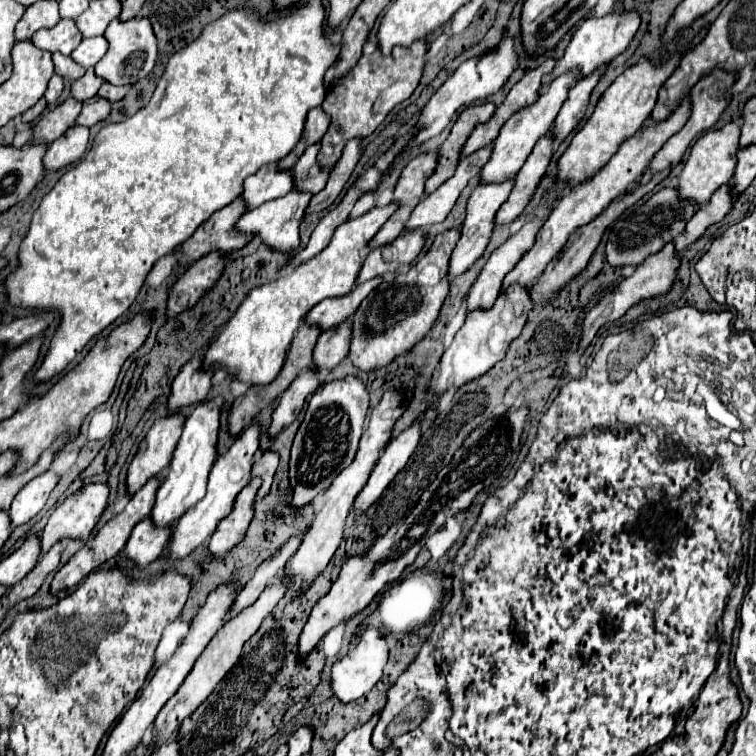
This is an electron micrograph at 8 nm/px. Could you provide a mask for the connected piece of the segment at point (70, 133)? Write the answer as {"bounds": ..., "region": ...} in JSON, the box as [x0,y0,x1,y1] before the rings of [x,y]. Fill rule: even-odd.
{"bounds":[43,125,89,173],"region":[[[73,125],[65,131],[65,137],[59,137],[53,145],[49,145],[47,155],[43,157],[45,171],[51,173],[69,163],[79,161],[89,145],[89,127]]]}

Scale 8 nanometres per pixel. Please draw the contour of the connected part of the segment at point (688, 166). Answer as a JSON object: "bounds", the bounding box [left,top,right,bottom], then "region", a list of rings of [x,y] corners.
{"bounds":[679,121,741,203],"region":[[[731,121],[725,127],[717,131],[707,131],[703,137],[697,139],[697,143],[691,147],[689,159],[683,167],[683,173],[679,175],[679,193],[685,199],[693,199],[695,203],[707,203],[709,197],[725,183],[733,179],[733,169],[737,167],[737,151],[741,137],[741,125]]]}

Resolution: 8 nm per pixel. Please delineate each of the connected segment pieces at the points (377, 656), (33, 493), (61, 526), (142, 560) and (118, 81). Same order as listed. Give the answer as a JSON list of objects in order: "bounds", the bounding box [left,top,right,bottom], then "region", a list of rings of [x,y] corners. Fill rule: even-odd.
[{"bounds":[331,627,389,703],"region":[[[369,627],[361,635],[359,643],[343,659],[339,659],[333,665],[333,669],[331,669],[333,695],[339,697],[343,703],[349,703],[349,701],[355,701],[355,699],[367,695],[377,685],[377,681],[383,677],[383,669],[385,669],[387,661],[389,661],[389,645],[387,645],[385,635],[377,627]]]},{"bounds":[9,469,57,527],"region":[[[51,469],[45,471],[43,475],[31,479],[13,499],[13,505],[9,507],[9,517],[11,517],[11,525],[19,527],[29,523],[43,507],[45,501],[49,497],[49,493],[53,491],[53,487],[57,485],[57,473],[53,473]]]},{"bounds":[41,483,109,553],"region":[[[91,483],[69,495],[49,517],[41,533],[41,551],[47,553],[51,545],[61,539],[87,541],[109,497],[105,483]]]},{"bounds":[123,517,171,567],"region":[[[147,517],[145,521],[141,521],[133,529],[133,533],[131,533],[131,537],[123,549],[123,555],[135,567],[147,567],[149,563],[153,563],[161,555],[163,547],[169,541],[169,533],[171,533],[171,529],[159,529]]]},{"bounds":[95,17,157,85],"region":[[[133,17],[129,21],[113,19],[105,31],[109,41],[109,51],[95,65],[95,73],[113,85],[127,85],[147,77],[157,59],[157,37],[153,33],[153,25],[147,17]]]}]

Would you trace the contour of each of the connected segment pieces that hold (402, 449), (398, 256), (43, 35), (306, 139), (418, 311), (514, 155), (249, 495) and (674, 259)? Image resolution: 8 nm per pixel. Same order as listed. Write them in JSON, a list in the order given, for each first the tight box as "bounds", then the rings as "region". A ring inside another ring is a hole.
[{"bounds":[351,421,419,515],"region":[[[415,421],[407,431],[403,431],[399,437],[395,437],[387,445],[387,449],[383,451],[383,455],[377,461],[377,467],[373,467],[369,481],[365,483],[361,493],[357,495],[353,509],[351,509],[351,515],[365,513],[381,497],[385,487],[405,467],[405,463],[409,461],[417,443],[419,443],[419,421]]]},{"bounds":[357,229,425,283],"region":[[[413,229],[403,233],[403,237],[397,237],[395,241],[373,249],[359,271],[357,283],[365,283],[379,275],[395,273],[397,267],[401,265],[411,265],[423,247],[423,239],[425,239],[423,231]]]},{"bounds":[31,19,81,55],"region":[[[61,19],[53,29],[39,29],[31,41],[39,49],[45,51],[61,51],[63,55],[71,55],[71,51],[81,43],[81,31],[73,19]]]},{"bounds":[277,107,329,171],"region":[[[321,107],[311,109],[309,115],[307,115],[307,121],[305,121],[305,129],[303,129],[301,141],[295,145],[295,149],[293,149],[287,157],[283,157],[283,159],[277,163],[277,167],[279,167],[281,171],[291,169],[309,145],[321,141],[321,137],[327,133],[327,127],[329,127],[329,117],[323,113],[323,109],[321,109]]]},{"bounds":[347,229,459,373],"region":[[[457,229],[439,233],[431,249],[421,259],[417,259],[407,273],[385,279],[377,289],[373,289],[367,295],[367,299],[359,305],[357,313],[351,317],[351,347],[349,347],[347,359],[353,363],[353,367],[357,367],[359,371],[371,373],[381,365],[389,365],[393,357],[399,357],[401,353],[407,353],[409,349],[413,349],[413,345],[417,345],[431,331],[449,291],[447,267],[449,267],[451,251],[457,241],[459,241]],[[431,263],[439,267],[441,279],[433,285],[423,285],[423,281],[419,279],[419,273]]]},{"bounds":[479,71,579,183],"region":[[[573,71],[573,73],[565,73],[563,77],[555,79],[533,105],[521,109],[519,113],[515,113],[503,125],[499,137],[493,143],[493,153],[491,153],[489,161],[485,163],[485,167],[479,173],[479,183],[505,183],[509,179],[515,179],[515,173],[521,169],[521,165],[529,157],[529,153],[531,153],[533,145],[537,143],[537,139],[543,137],[545,133],[549,133],[549,129],[551,129],[551,125],[553,125],[553,121],[555,121],[565,97],[567,97],[567,91],[569,91],[571,85],[575,85],[577,77],[579,75]]]},{"bounds":[207,479,261,559],"region":[[[253,479],[245,489],[241,489],[241,493],[237,495],[237,501],[233,505],[233,513],[229,513],[229,517],[221,519],[221,525],[217,525],[217,531],[209,539],[207,551],[211,555],[223,559],[233,547],[237,547],[243,541],[247,527],[251,523],[251,517],[253,517],[253,499],[255,499],[259,485],[261,485],[261,481]]]},{"bounds":[579,241,681,351],"region":[[[673,241],[667,243],[659,253],[655,253],[653,257],[647,257],[647,261],[643,261],[637,271],[623,279],[613,291],[607,291],[601,301],[587,313],[587,317],[583,319],[583,335],[581,335],[581,345],[579,349],[583,351],[589,341],[595,337],[595,333],[599,331],[601,325],[609,323],[609,321],[615,321],[619,317],[623,317],[633,305],[637,305],[639,301],[643,299],[653,299],[653,297],[659,297],[659,295],[665,295],[669,293],[669,289],[673,287],[673,281],[677,279],[677,269],[681,267],[681,253],[677,253],[677,249],[673,249]]]}]

